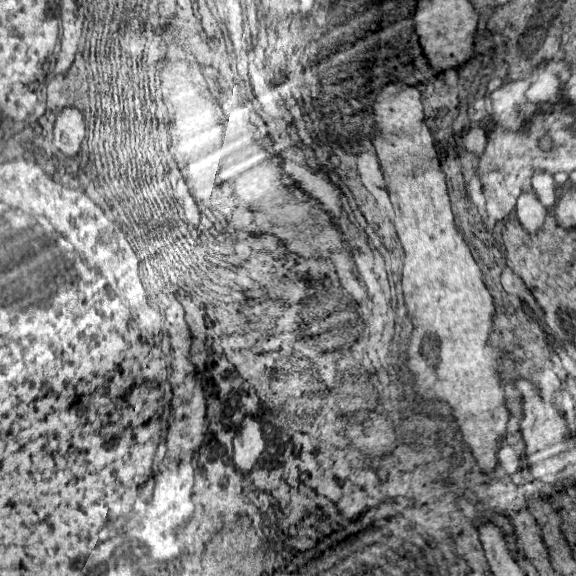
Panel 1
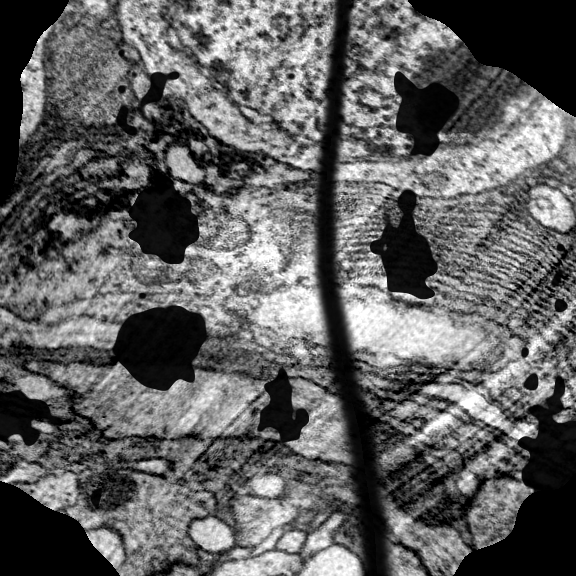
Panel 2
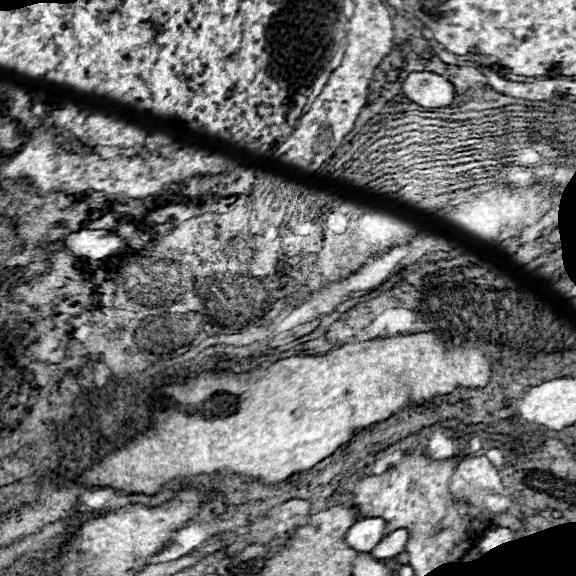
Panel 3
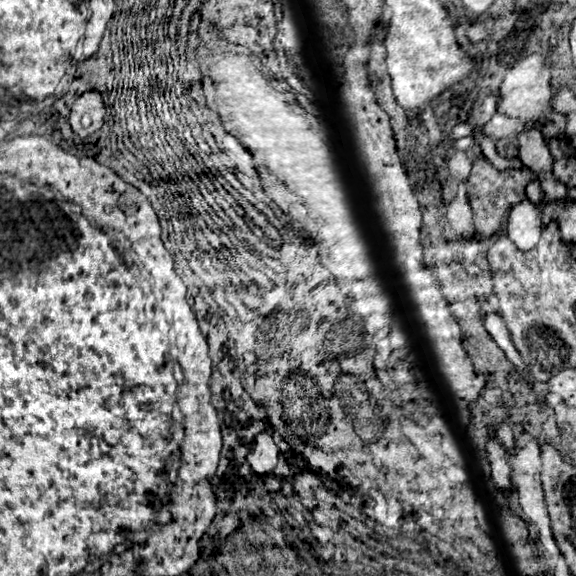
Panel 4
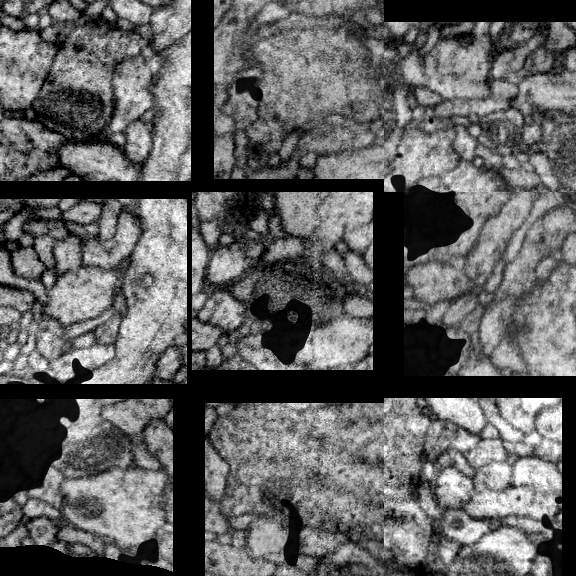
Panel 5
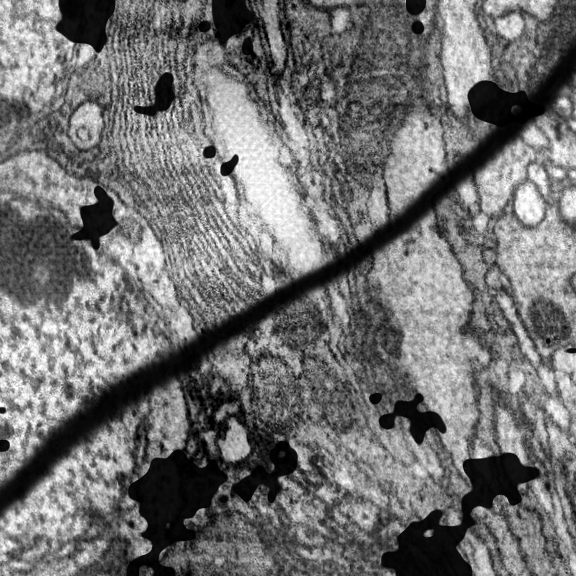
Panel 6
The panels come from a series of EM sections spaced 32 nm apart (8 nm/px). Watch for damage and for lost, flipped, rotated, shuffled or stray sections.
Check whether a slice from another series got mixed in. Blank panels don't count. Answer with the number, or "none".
5

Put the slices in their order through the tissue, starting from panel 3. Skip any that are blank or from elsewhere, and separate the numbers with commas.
3, 1, 6, 4, 2

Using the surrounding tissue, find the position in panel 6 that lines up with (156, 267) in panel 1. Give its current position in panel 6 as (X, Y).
(185, 256)

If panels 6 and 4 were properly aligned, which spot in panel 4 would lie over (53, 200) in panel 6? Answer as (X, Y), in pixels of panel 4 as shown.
(48, 180)

